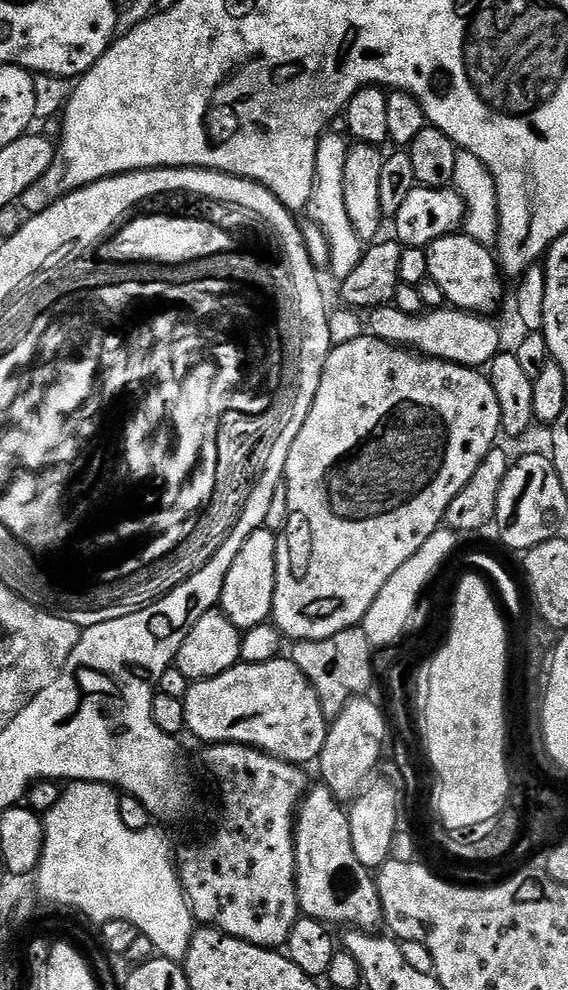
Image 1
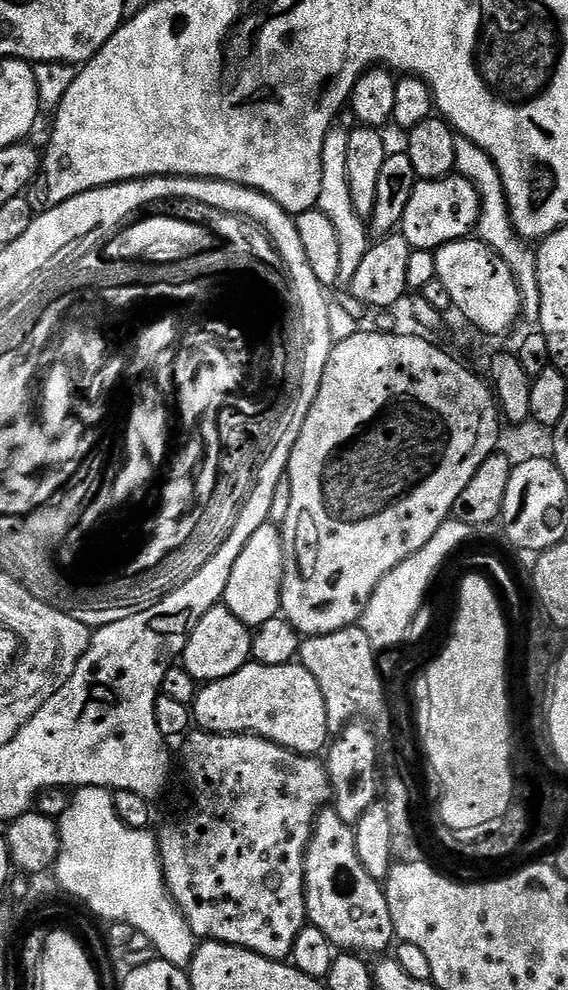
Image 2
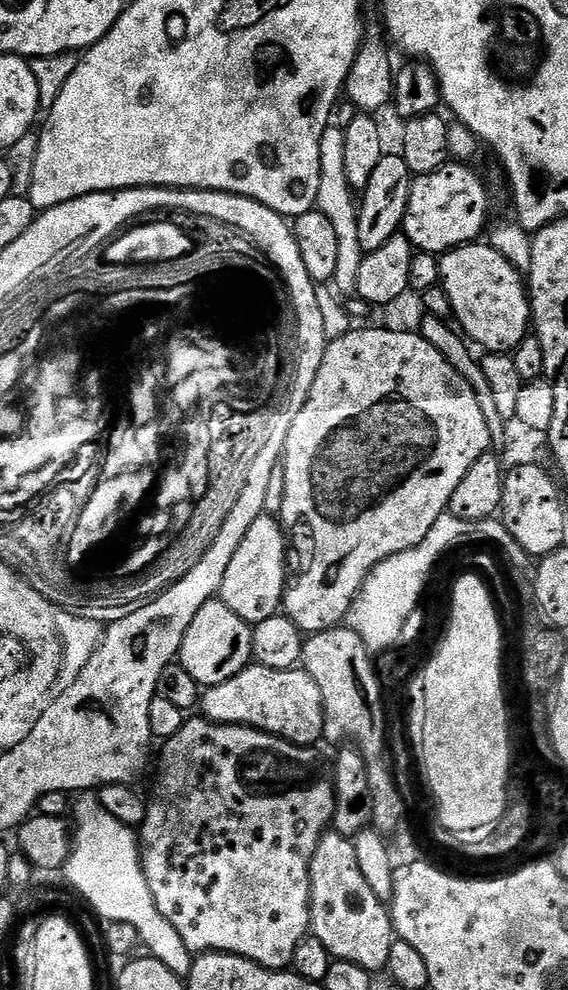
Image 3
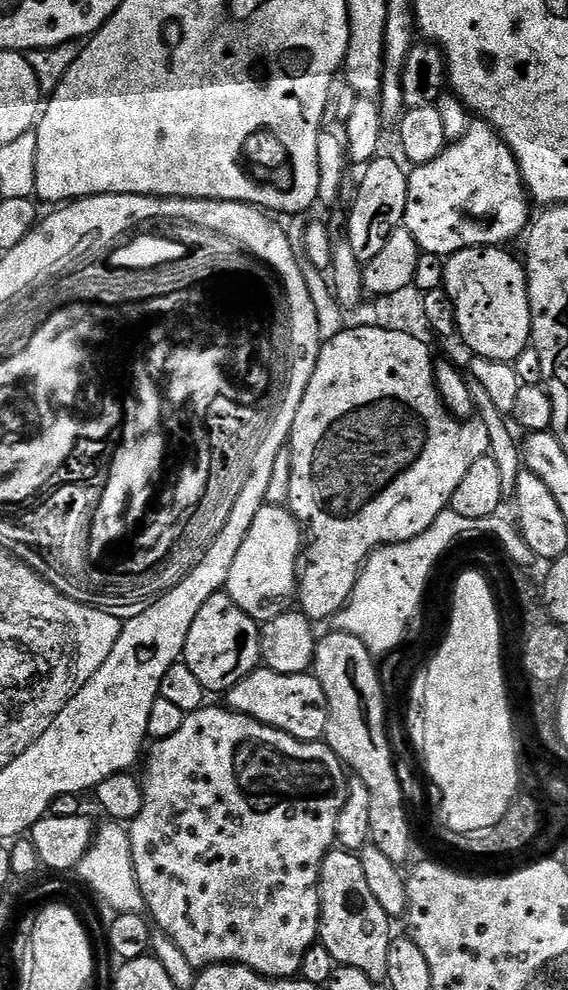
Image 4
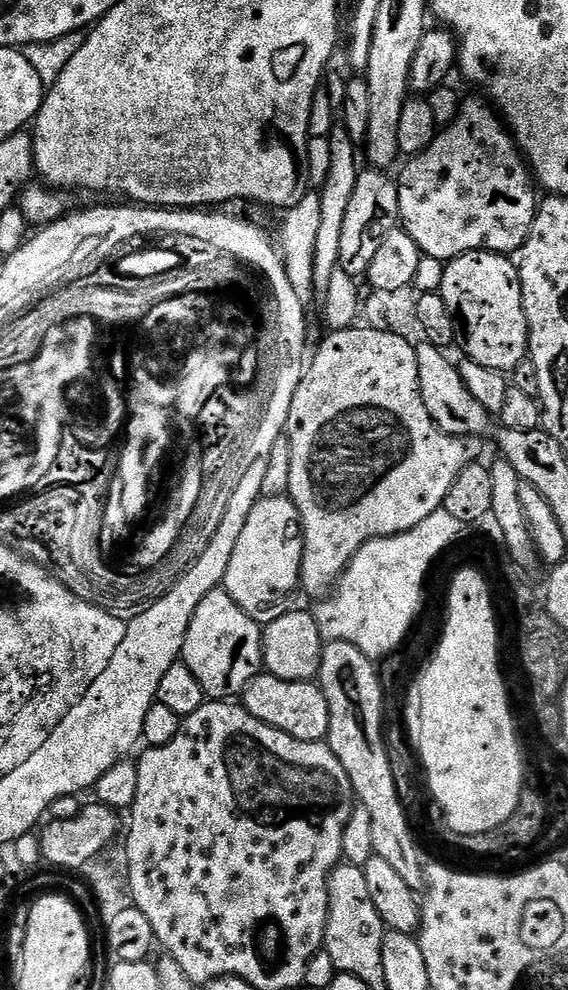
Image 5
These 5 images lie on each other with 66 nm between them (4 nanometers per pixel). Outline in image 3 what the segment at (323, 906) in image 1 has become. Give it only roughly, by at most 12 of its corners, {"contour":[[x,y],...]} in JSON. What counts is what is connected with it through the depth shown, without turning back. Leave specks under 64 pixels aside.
{"contour":[[325,832],[310,866],[310,932],[333,960],[383,973],[389,905],[356,845]]}

